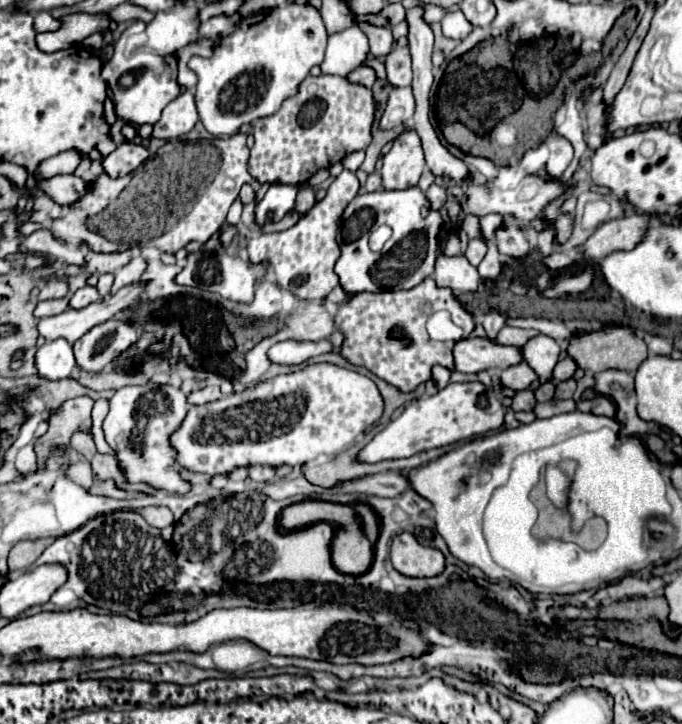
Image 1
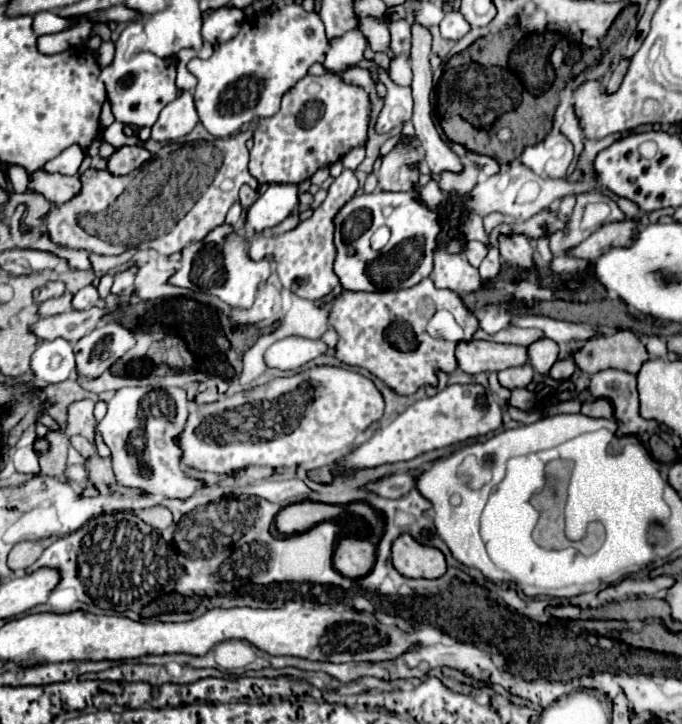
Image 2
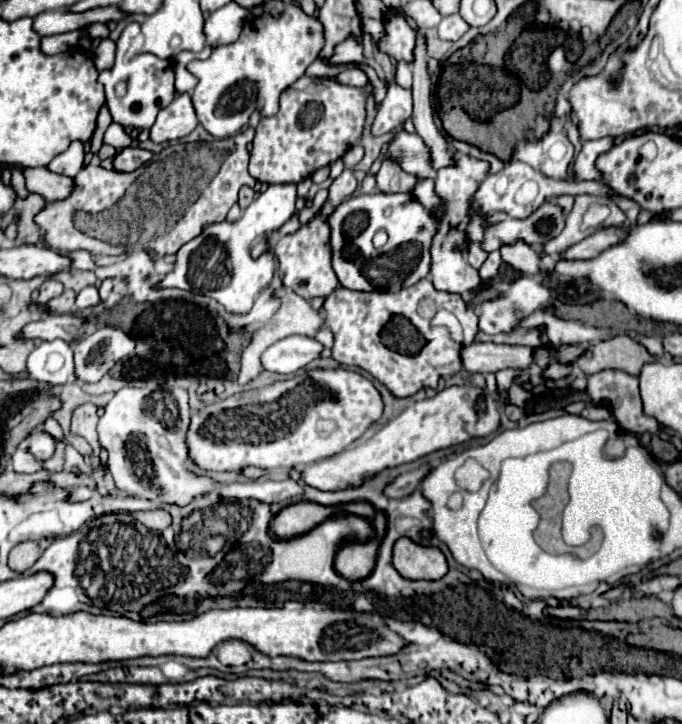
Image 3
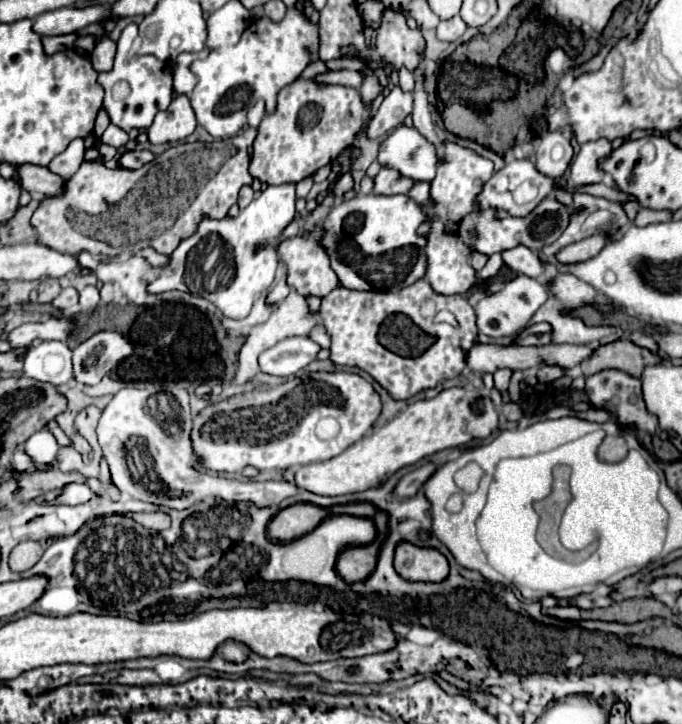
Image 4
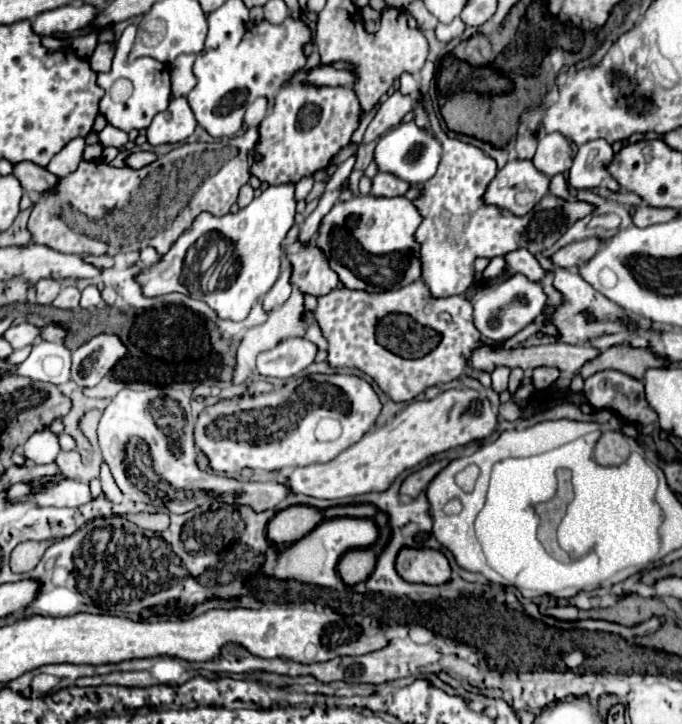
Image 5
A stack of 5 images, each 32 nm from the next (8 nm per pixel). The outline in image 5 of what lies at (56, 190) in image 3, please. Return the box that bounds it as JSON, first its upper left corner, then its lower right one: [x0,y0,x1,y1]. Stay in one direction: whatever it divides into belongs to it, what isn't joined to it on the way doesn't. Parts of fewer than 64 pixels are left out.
[12,162,56,194]

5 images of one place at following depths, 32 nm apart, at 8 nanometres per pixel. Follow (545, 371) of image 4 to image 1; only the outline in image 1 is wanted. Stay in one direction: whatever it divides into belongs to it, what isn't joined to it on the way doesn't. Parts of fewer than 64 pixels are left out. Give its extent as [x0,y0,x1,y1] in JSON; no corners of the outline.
[552,356,576,382]

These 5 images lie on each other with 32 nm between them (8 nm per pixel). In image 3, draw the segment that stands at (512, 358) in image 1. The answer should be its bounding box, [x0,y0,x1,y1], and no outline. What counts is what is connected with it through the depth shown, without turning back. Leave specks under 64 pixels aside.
[462,342,534,372]

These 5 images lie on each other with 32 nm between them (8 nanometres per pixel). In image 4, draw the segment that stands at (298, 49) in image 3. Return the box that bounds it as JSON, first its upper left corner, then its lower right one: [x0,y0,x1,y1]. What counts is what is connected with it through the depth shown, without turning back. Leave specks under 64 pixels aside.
[188,8,318,138]

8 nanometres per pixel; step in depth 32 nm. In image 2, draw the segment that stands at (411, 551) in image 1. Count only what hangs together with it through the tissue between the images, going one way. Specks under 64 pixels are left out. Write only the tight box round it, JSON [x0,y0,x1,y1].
[392,534,446,578]

